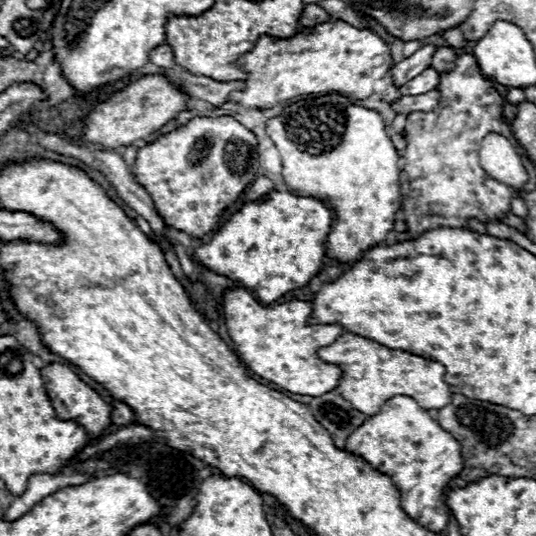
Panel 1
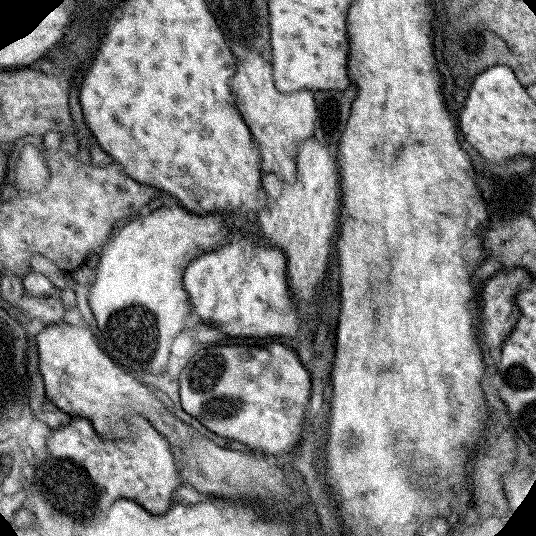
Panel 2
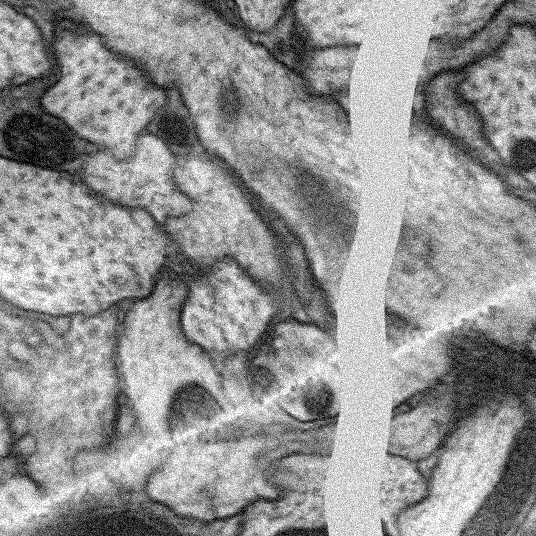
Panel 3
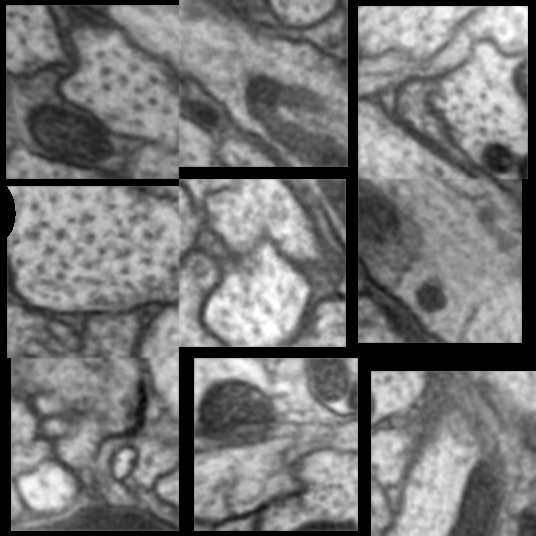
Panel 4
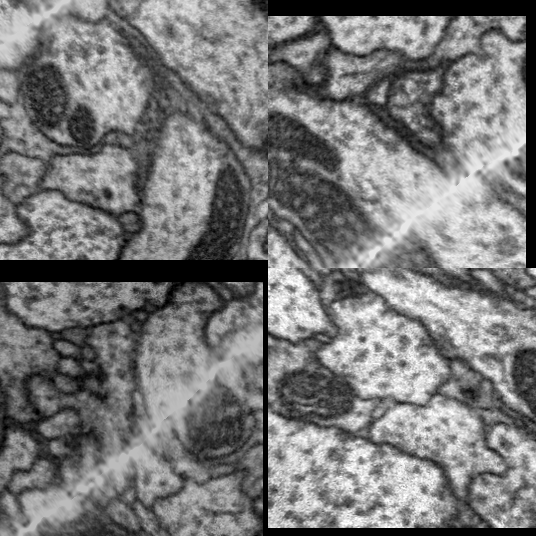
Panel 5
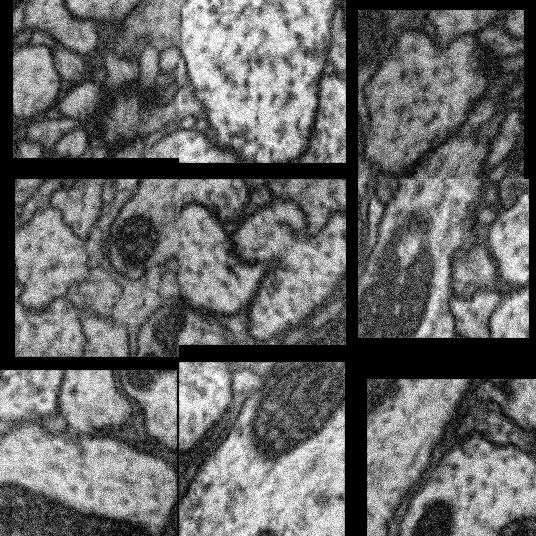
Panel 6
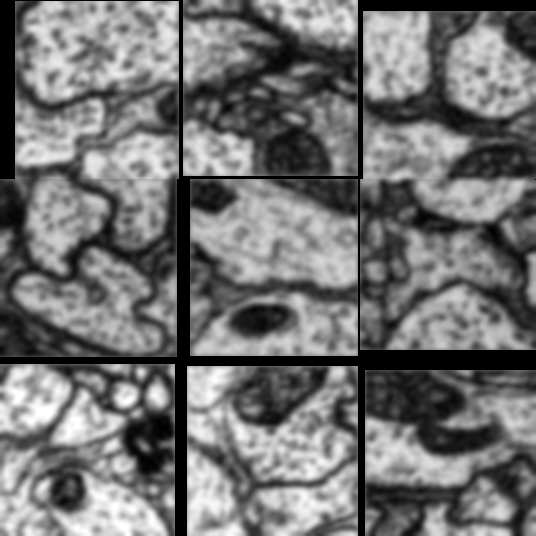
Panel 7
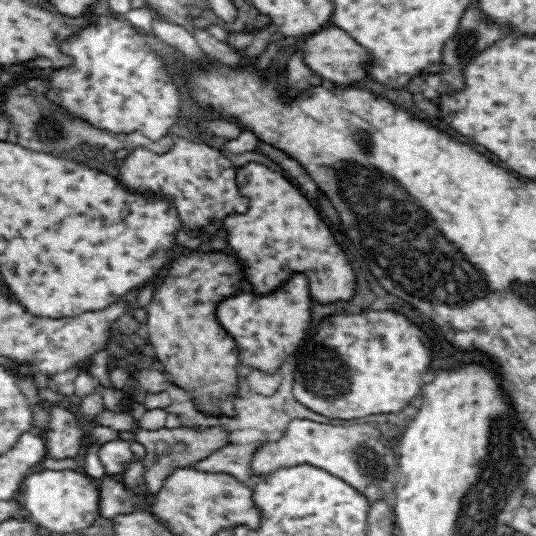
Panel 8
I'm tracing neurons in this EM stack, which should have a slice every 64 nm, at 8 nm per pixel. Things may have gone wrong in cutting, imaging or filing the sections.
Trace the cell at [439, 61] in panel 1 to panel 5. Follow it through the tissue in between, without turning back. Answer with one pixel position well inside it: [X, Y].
[121, 514]

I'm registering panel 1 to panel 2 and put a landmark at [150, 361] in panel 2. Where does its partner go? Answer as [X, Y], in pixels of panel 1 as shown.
[285, 124]

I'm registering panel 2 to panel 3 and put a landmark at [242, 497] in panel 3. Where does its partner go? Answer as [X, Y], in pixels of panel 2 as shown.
[81, 407]

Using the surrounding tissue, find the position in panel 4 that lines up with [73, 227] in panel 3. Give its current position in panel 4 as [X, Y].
[108, 228]

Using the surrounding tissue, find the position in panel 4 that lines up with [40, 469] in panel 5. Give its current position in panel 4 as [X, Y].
[41, 452]

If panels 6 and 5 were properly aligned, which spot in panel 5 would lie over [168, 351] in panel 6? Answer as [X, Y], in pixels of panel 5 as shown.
[68, 111]

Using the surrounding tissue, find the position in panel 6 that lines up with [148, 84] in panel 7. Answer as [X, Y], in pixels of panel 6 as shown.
[327, 29]

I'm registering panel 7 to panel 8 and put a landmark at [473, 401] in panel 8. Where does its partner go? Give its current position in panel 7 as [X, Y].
[387, 83]

